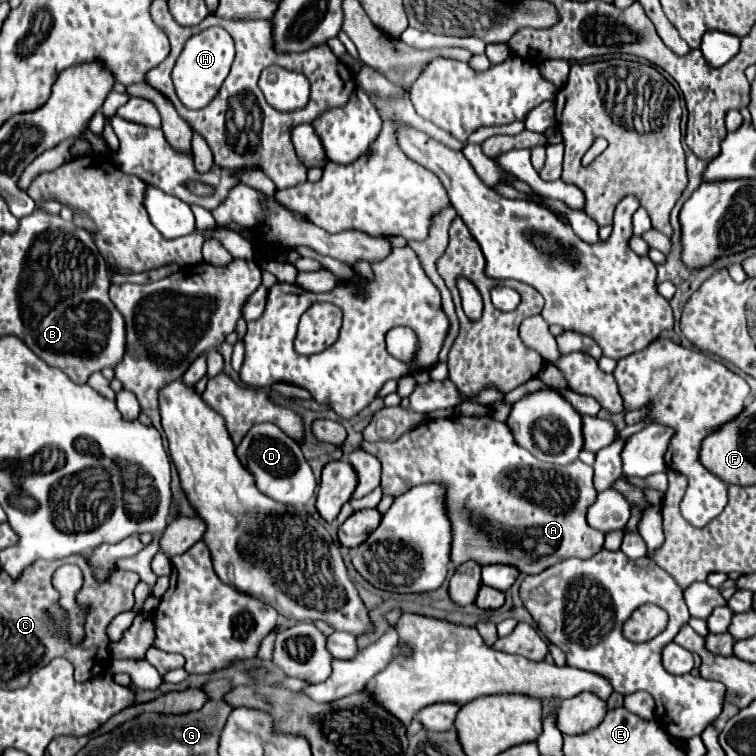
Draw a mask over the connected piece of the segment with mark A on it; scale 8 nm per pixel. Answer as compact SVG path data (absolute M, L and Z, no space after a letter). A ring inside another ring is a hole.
M452 415L446 419L428 421L398 441L364 441L364 451L370 451L382 461L382 489L384 495L398 497L410 487L422 483L444 483L448 489L448 513L452 519L452 563L460 565L476 559L480 565L508 563L526 575L536 575L550 565L570 557L588 559L604 545L604 533L586 523L586 509L596 501L592 483L594 471L582 461L564 467L544 467L528 451L516 445L508 425L490 417L464 417Z

